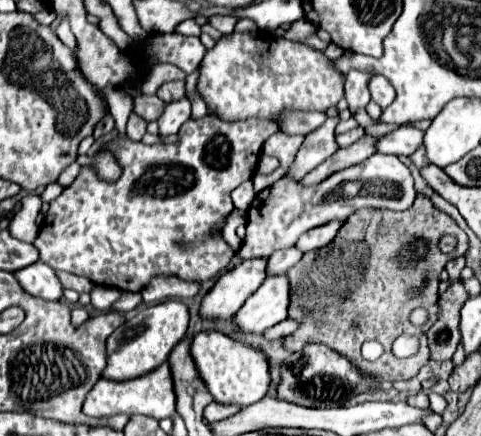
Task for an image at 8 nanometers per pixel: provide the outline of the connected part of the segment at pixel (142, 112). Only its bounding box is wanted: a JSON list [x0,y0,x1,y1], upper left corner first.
[133,94,165,122]

